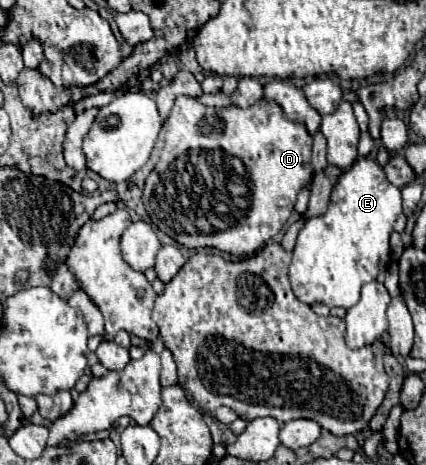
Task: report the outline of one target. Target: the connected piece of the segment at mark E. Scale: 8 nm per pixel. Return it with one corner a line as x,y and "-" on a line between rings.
357,158
357,162
345,170
337,182
337,186
331,192
331,202
325,212
325,216
309,218
299,232
295,250
293,250
293,262
289,268
289,280
291,288
305,304
323,302
329,308
341,306
349,308
357,302
361,286
367,282
373,282
379,272
383,272
391,260
389,250
389,236
393,232
393,222
401,214
401,192
397,186
393,186
387,178
383,168
371,160
371,158

